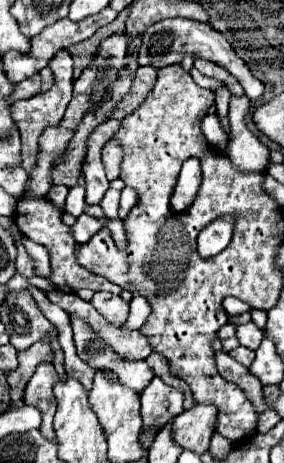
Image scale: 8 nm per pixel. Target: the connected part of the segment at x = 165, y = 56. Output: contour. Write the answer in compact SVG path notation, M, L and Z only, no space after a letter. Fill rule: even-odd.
M167 18L167 20L161 20L153 26L149 26L143 34L143 44L141 44L141 50L139 50L139 64L141 66L153 66L153 68L165 68L169 64L177 64L183 60L185 54L193 54L193 56L201 56L205 60L211 60L219 66L223 66L227 72L231 72L243 86L245 94L249 100L259 100L265 92L263 84L253 78L253 74L249 72L249 66L237 56L235 48L227 42L227 38L217 32L215 28L211 28L209 24L203 24L203 22L193 22L189 18Z

